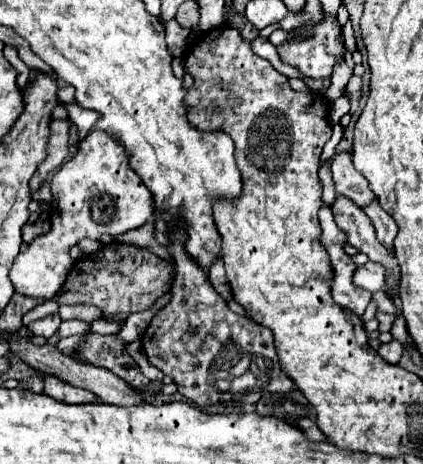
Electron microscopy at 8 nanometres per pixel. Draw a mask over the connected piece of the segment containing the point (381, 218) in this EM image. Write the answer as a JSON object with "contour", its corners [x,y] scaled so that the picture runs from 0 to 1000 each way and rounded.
{"contour":[[[887,433],[887,442],[877,442],[877,446],[858,450],[858,455],[877,468],[877,476],[882,476],[882,485],[887,485],[891,519],[896,519],[905,532],[915,532],[920,541],[929,541],[929,519],[934,519],[934,506],[939,506],[939,485],[934,485],[929,468],[915,463],[891,433]]]}

